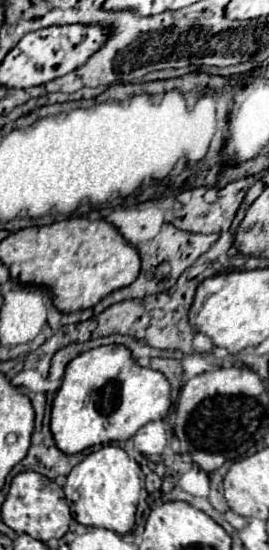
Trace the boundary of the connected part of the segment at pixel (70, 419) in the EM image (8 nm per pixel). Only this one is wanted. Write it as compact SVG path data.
M105 345L81 353L67 365L63 385L59 387L51 409L51 431L57 447L63 453L81 453L83 449L89 449L93 445L131 439L139 431L139 427L163 419L169 407L171 407L171 387L161 371L155 371L151 367L139 367L131 359L129 349L125 349L123 345Z

